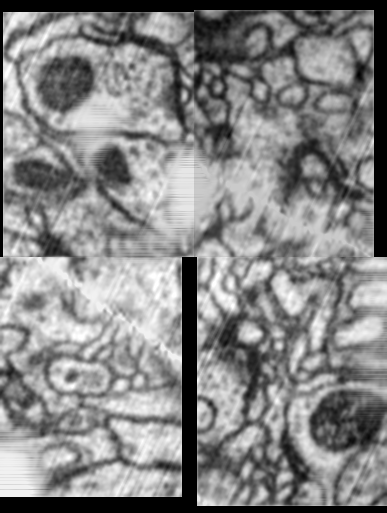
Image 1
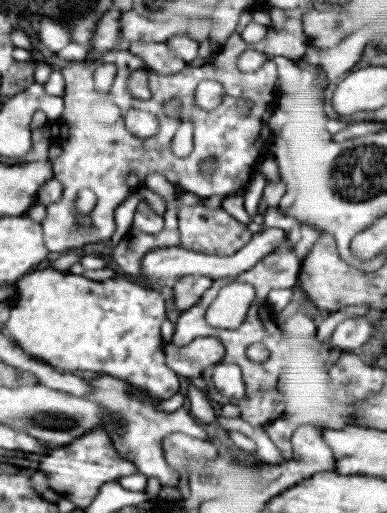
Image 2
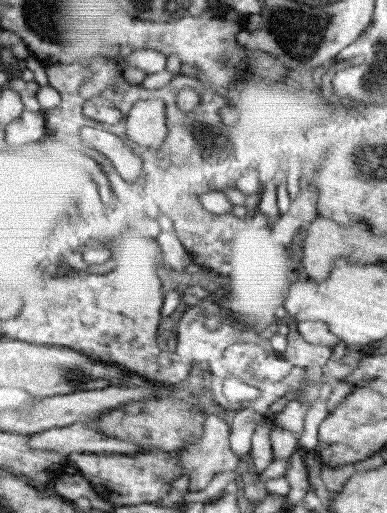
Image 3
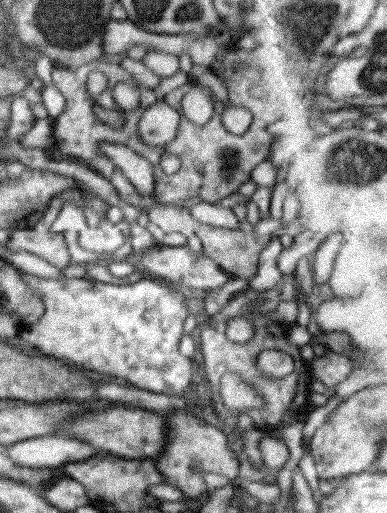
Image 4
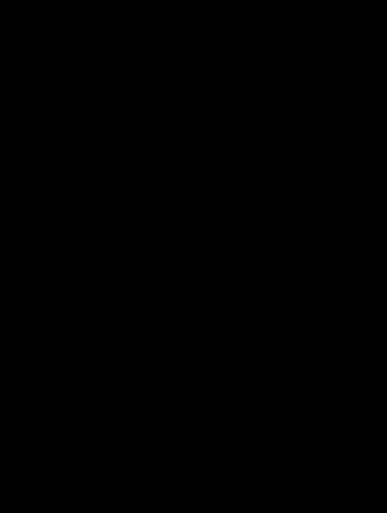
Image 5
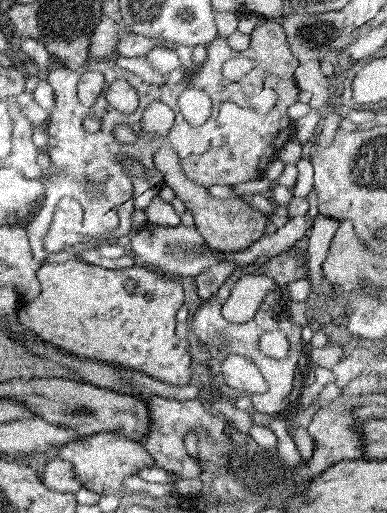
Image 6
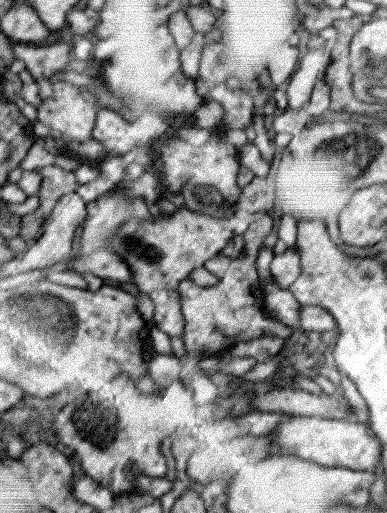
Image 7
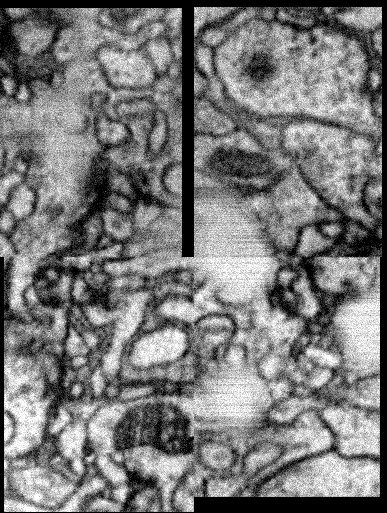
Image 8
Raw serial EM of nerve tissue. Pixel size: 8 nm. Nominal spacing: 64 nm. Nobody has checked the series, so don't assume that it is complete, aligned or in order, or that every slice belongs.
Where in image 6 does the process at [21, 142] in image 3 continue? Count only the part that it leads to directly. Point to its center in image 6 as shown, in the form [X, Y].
[40, 136]

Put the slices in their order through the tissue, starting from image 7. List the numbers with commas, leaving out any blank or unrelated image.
7, 1, 8, 2, 6, 4, 3

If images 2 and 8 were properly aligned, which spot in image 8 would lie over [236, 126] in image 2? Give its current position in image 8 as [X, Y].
[29, 385]

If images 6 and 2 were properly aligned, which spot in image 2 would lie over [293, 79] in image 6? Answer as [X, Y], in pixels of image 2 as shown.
[278, 88]

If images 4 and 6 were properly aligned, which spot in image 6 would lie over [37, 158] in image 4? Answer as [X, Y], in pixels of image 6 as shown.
[34, 158]

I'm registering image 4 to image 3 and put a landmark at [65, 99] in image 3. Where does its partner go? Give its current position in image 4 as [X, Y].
[75, 107]

